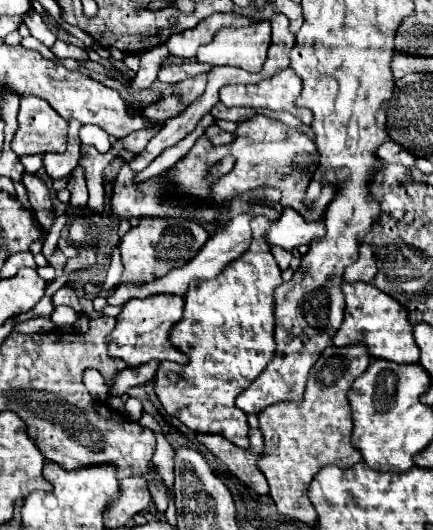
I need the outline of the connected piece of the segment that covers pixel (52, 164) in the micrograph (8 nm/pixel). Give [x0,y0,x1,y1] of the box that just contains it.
[42,119,80,179]

